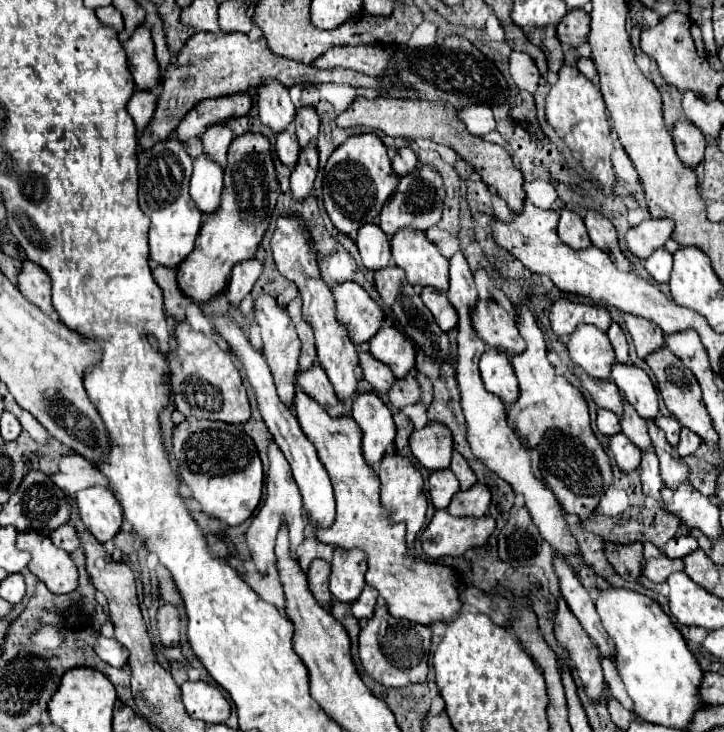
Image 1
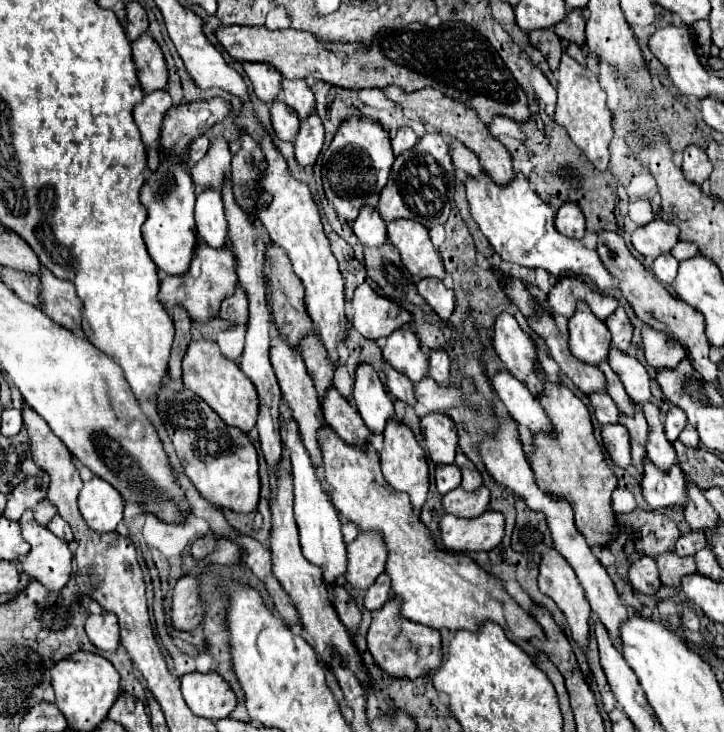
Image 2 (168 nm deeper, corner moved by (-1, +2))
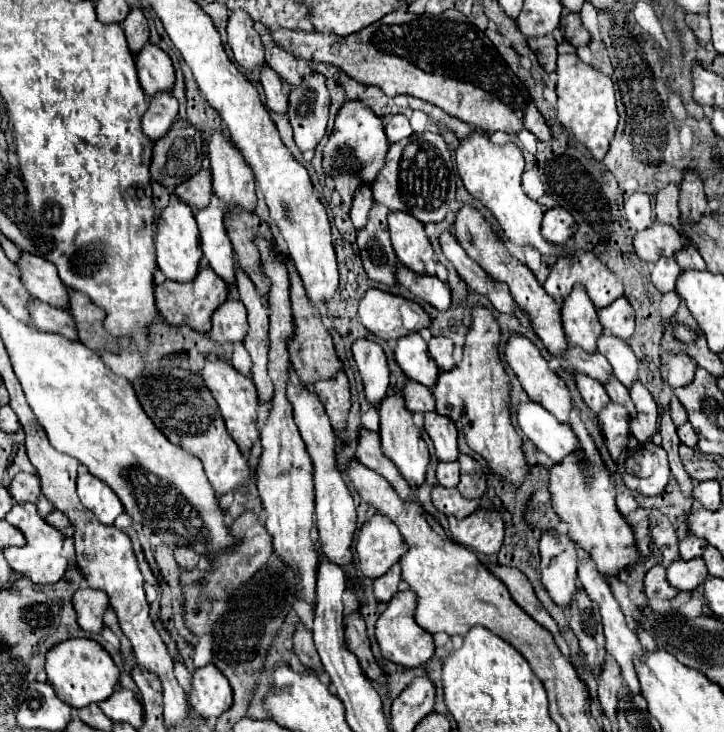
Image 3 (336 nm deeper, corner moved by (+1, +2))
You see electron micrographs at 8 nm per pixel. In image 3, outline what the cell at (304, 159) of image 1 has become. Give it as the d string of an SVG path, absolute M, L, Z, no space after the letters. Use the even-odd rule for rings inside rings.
M320 72L302 76L302 84L292 86L288 100L288 116L294 130L296 146L306 152L314 150L326 134L330 108L330 92Z

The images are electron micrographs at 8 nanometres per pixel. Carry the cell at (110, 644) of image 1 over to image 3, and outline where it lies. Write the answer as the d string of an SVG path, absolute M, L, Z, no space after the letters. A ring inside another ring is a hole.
M80 588L72 596L72 606L78 614L78 624L84 630L90 632L100 632L104 622L104 610L108 608L108 596L102 590L92 590L92 588Z

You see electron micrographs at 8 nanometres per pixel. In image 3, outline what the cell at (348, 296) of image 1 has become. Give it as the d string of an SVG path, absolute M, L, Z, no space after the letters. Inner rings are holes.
M376 288L368 290L360 300L358 316L368 332L384 340L402 338L406 334L412 334L414 330L418 332L420 328L428 328L432 322L430 316L416 302L410 302L406 298L400 298ZM406 308L410 308L410 314L414 316L414 320L408 326L404 322Z

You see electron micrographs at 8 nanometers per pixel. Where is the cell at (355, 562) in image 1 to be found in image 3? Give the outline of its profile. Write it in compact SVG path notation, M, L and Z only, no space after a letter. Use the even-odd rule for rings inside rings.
M374 514L358 532L358 562L360 572L366 578L382 576L392 564L396 564L402 554L406 554L408 546L394 526L384 514Z

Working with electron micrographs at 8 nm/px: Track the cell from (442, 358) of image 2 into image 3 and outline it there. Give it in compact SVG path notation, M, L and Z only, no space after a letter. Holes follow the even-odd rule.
M434 336L434 338L428 342L428 348L430 348L432 358L436 360L436 364L438 364L442 370L450 370L450 368L454 366L454 360L452 360L454 344L452 344L450 338L446 338L446 336Z

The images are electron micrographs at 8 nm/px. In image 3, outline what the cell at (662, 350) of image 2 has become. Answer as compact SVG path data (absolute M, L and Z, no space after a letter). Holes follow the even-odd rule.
M662 352L660 364L662 364L662 370L666 374L666 384L672 386L672 388L688 386L694 380L696 364L686 354L666 354L666 352Z

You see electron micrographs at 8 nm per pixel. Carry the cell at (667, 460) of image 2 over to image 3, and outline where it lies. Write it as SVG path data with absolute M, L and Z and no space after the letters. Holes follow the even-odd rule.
M636 380L630 386L630 396L636 406L636 416L630 418L630 434L636 436L638 442L646 442L652 438L652 434L658 430L658 406L648 392L648 388Z

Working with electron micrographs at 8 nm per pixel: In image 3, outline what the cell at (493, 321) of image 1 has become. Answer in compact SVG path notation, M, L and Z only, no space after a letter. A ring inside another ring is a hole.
M512 336L510 342L508 342L508 346L506 346L506 360L508 360L510 368L514 370L514 374L518 376L518 380L520 380L522 388L526 390L528 398L534 400L534 402L538 402L550 414L554 414L558 422L568 424L568 416L570 416L570 410L572 410L570 390L568 390L566 382L560 380L558 374L548 368L548 362L542 358L540 350L530 340L526 340L522 336Z

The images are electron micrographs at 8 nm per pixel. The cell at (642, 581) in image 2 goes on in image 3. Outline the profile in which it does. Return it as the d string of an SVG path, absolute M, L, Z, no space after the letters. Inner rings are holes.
M654 566L646 578L644 578L644 588L648 598L660 598L660 600L672 600L678 590L666 582L666 570L662 566Z

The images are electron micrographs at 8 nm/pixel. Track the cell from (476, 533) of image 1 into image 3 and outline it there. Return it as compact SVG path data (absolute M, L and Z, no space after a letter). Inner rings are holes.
M478 508L470 516L450 520L450 536L462 546L468 546L476 554L498 554L504 540L504 522L496 510Z

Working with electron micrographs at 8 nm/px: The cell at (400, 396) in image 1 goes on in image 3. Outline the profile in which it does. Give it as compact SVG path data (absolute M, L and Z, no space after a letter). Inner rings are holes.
M476 304L472 308L472 324L466 334L464 356L456 368L440 374L438 384L432 388L432 394L436 398L436 412L458 422L458 426L462 426L466 434L468 446L488 462L490 470L496 476L500 476L502 482L512 484L512 488L516 490L530 474L530 466L524 458L522 436L512 426L510 418L512 382L502 366L498 344L500 326L496 318L486 306Z

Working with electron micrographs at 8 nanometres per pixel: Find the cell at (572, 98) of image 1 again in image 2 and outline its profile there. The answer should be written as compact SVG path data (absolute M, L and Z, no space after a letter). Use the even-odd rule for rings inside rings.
M568 54L562 56L560 68L558 68L558 102L554 112L554 122L564 126L574 140L574 144L588 156L588 160L598 168L608 168L608 144L612 140L612 116L606 106L606 92L598 84L598 76L588 70L586 66L580 66L574 58Z

